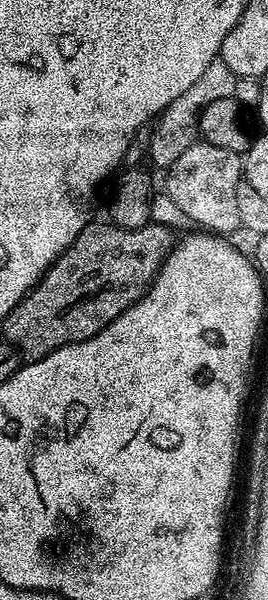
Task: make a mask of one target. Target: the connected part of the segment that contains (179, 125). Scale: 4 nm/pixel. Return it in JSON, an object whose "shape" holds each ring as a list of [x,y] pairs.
{"shape":[[[217,58],[211,62],[197,81],[193,82],[180,98],[174,99],[163,113],[160,113],[151,131],[148,159],[162,170],[171,168],[181,154],[198,139],[200,116],[204,109],[213,102],[233,96],[237,79],[238,77],[223,60]]]}

